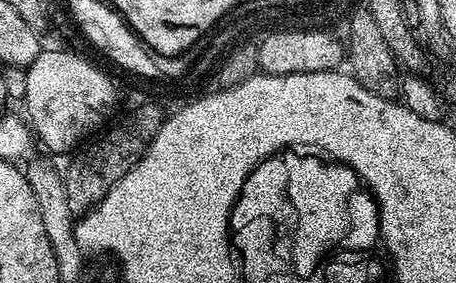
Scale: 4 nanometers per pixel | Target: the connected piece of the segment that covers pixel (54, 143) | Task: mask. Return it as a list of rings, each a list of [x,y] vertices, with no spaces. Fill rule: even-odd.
[[[43,50],[25,69],[28,76],[22,100],[27,106],[25,116],[38,143],[40,140],[51,152],[67,152],[75,147],[78,149],[84,143],[82,140],[90,132],[98,133],[115,112],[119,92],[114,82],[93,61],[75,52],[65,53],[63,68],[55,69],[54,54]]]

